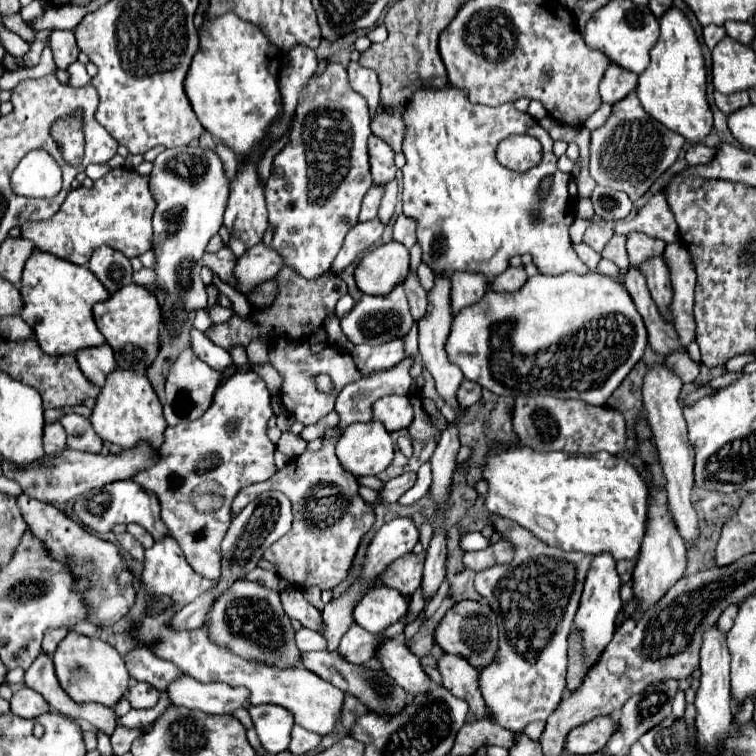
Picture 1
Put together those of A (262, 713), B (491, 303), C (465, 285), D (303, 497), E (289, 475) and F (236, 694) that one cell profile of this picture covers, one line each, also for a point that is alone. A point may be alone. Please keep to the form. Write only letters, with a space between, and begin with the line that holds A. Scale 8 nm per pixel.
A
B
C
D E
F

